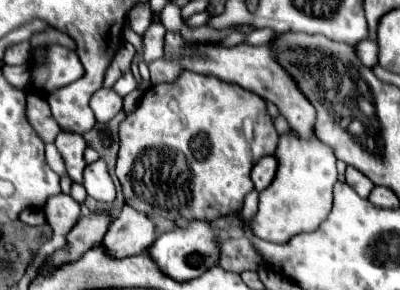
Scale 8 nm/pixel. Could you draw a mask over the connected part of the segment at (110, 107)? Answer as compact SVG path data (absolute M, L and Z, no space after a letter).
M101 88L93 94L91 108L95 112L97 122L109 122L111 118L115 118L121 112L123 98L117 96L117 92L113 92L111 88Z

